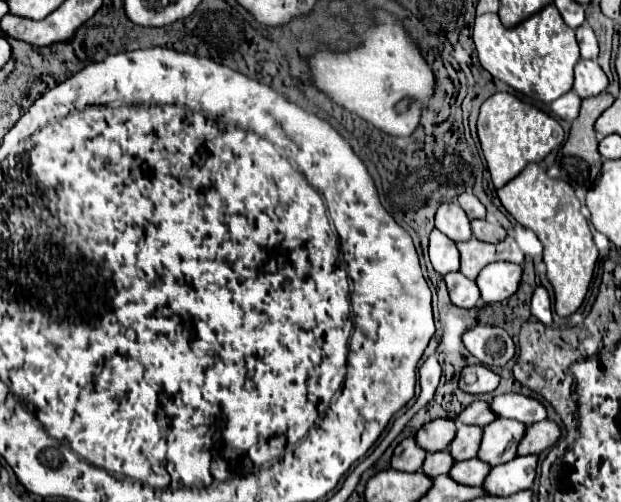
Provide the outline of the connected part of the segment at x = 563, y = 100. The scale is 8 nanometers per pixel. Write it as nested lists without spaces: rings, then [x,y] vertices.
[[[569,90],[551,104],[551,112],[565,122],[573,122],[579,116],[579,108],[581,108],[581,98],[573,90]]]

